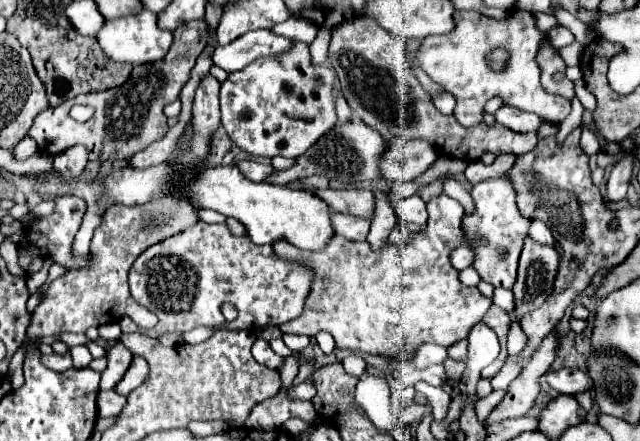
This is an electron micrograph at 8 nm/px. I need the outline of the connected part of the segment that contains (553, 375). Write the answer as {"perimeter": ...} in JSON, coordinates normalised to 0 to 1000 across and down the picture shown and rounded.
{"perimeter":[[[877,832],[870,841],[855,841],[852,859],[855,859],[861,882],[867,882],[870,891],[883,891],[883,896],[898,896],[905,887],[920,887],[920,878],[923,878],[920,850],[905,841],[905,837]]]}

